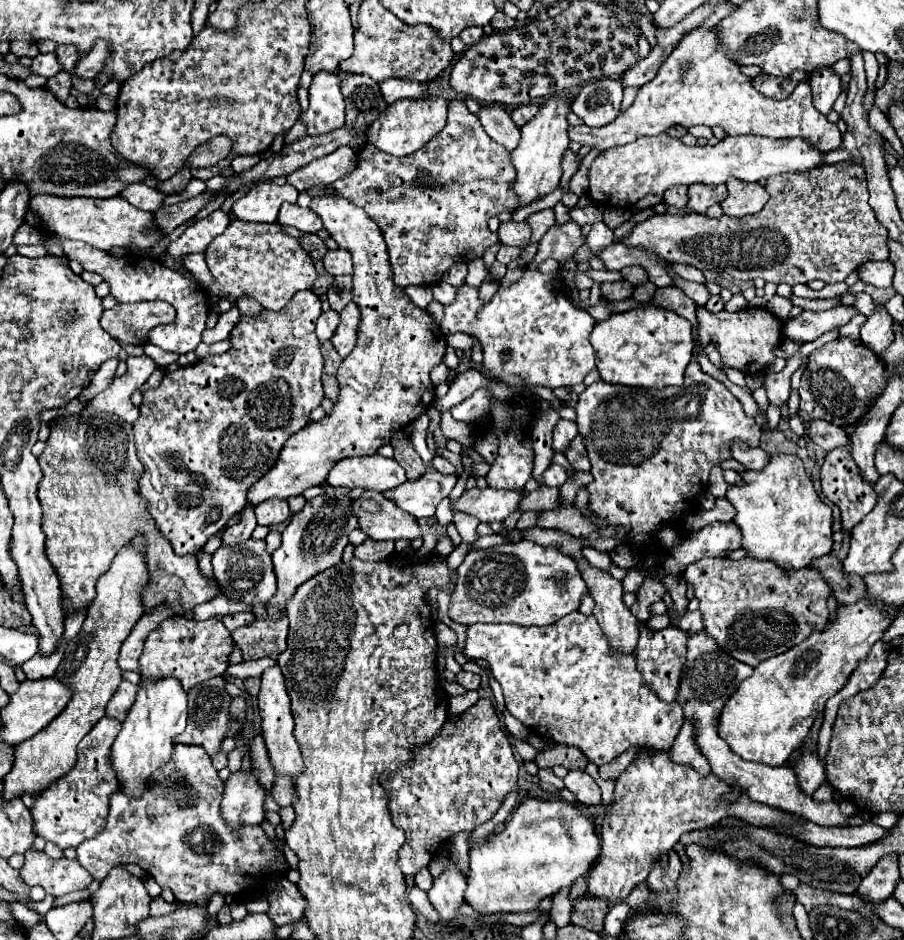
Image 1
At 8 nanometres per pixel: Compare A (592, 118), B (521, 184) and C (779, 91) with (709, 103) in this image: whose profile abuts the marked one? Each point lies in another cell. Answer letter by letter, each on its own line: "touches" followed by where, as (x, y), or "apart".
A: touches (601, 126)
B: touches (567, 133)
C: touches (772, 98)

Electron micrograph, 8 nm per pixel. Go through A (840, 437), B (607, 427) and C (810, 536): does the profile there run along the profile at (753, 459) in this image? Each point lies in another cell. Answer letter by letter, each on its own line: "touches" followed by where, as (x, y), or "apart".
A: apart
B: touches (743, 442)
C: touches (761, 469)

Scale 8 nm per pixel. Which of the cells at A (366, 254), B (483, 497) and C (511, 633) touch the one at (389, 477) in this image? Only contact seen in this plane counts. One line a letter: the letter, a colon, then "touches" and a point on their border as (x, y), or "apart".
A: touches (346, 458)
B: apart
C: apart

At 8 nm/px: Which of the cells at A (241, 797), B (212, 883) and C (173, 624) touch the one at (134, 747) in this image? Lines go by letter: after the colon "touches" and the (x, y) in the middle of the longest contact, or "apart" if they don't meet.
A: apart
B: touches (133, 797)
C: touches (168, 676)

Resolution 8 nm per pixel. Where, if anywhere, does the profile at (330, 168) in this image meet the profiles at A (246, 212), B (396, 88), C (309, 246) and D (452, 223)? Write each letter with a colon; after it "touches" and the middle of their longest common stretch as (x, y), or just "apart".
A: touches (293, 186)
B: apart
C: apart
D: touches (338, 178)

